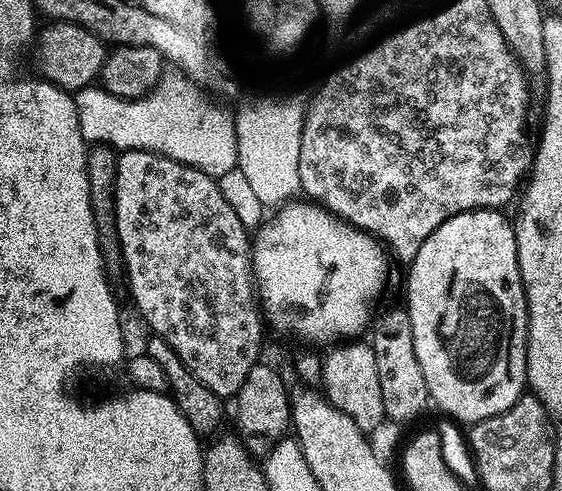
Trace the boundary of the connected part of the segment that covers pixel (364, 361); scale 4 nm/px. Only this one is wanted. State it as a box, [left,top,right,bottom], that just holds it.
[320,339,386,431]

